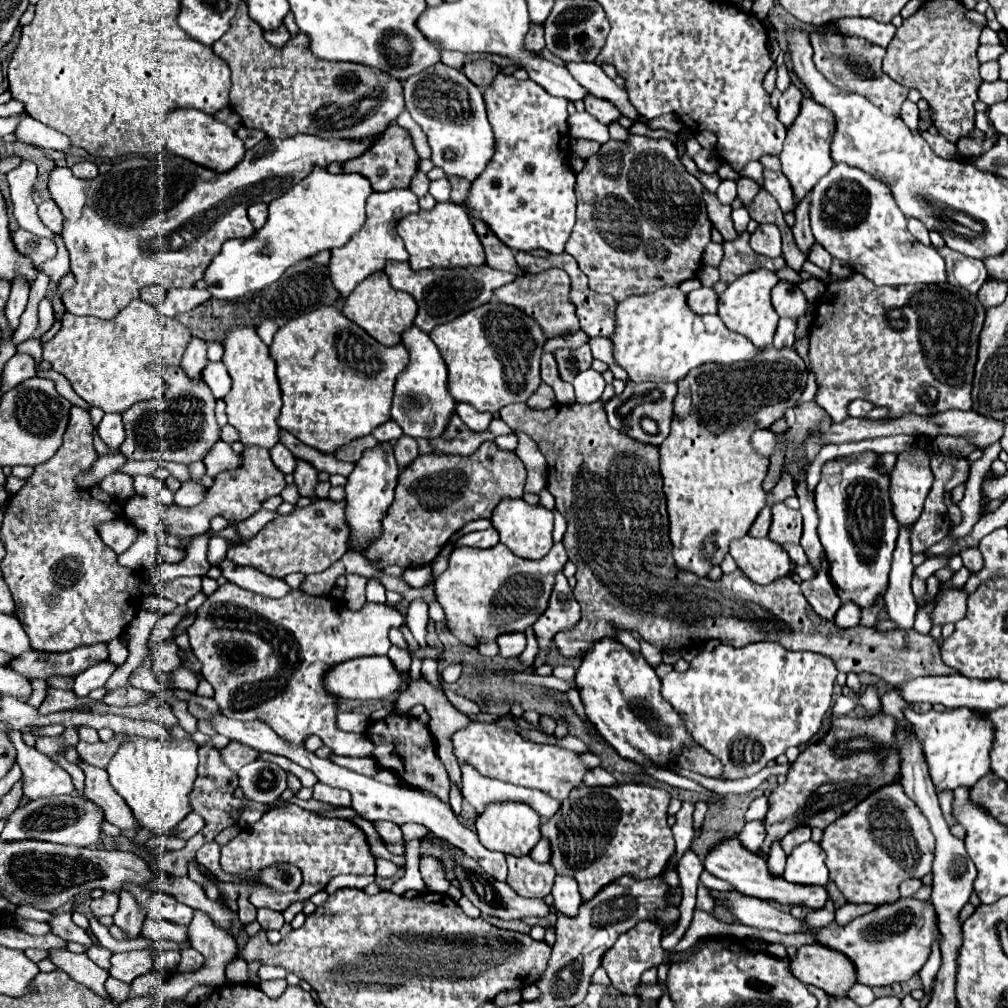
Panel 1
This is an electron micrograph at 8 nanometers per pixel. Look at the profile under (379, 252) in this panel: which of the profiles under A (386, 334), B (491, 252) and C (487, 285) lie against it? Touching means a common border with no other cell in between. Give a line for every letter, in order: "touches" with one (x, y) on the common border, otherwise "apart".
A: touches (361, 281)
B: apart
C: touches (393, 260)

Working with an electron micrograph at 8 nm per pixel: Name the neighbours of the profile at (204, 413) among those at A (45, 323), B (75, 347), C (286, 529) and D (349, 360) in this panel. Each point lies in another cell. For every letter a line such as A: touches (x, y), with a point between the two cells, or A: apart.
A: apart
B: touches (150, 398)
C: apart
D: apart

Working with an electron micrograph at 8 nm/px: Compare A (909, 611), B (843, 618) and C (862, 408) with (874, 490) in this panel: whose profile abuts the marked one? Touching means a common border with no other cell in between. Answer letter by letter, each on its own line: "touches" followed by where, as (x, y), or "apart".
A: touches (891, 560)
B: touches (853, 602)
C: apart

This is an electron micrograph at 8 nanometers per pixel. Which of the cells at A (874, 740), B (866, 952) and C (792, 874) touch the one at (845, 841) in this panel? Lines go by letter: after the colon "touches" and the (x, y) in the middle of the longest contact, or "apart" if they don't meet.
A: touches (861, 801)
B: touches (888, 902)
C: touches (825, 859)

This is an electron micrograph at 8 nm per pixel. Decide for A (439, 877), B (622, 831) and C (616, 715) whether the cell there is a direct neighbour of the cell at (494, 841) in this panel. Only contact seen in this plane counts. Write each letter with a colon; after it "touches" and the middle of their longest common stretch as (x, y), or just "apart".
A: apart
B: touches (540, 828)
C: apart

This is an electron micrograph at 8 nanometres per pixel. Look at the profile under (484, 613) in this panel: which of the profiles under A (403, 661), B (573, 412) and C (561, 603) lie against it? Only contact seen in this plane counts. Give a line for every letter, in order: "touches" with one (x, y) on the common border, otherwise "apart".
A: apart
B: touches (564, 549)
C: touches (548, 598)

